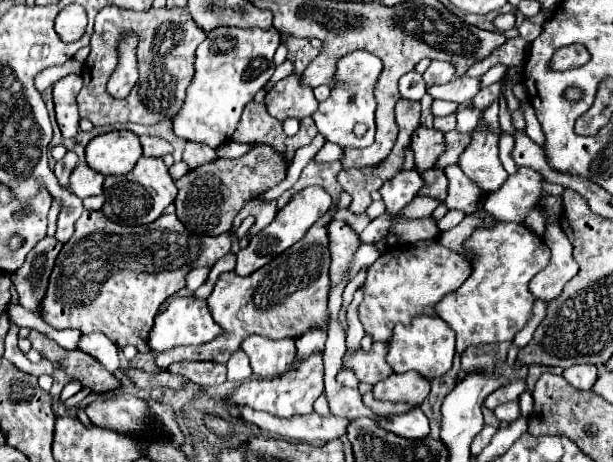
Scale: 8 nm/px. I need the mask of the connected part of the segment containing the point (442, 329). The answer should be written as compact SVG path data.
M415 316L409 324L397 324L393 328L393 338L389 340L387 364L395 372L415 370L423 378L433 380L451 370L455 356L455 334L439 316Z

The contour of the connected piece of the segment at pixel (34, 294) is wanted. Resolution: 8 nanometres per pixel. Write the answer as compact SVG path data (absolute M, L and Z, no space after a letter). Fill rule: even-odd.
M45 236L27 254L25 264L11 274L11 280L19 292L23 308L31 312L39 312L37 306L41 302L41 296L45 296L45 286L59 250L61 250L61 242L57 242L51 236Z

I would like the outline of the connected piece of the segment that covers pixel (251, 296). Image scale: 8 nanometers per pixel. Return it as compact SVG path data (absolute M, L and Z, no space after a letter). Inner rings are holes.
M325 214L319 218L317 224L309 228L309 232L295 242L289 250L273 258L265 268L259 268L247 278L237 276L235 272L225 272L219 276L211 296L207 298L209 310L213 320L225 330L225 336L215 338L215 342L207 342L201 346L181 346L173 348L169 352L159 352L155 354L155 366L167 369L171 362L179 360L201 360L201 362L219 362L227 364L229 356L239 348L239 342L247 338L249 334L261 334L269 338L299 338L311 328L323 328L327 330L329 324L329 308L327 308L327 296L329 296L329 264L331 264L331 254L329 254L329 236L327 236L327 226L331 222L331 214Z

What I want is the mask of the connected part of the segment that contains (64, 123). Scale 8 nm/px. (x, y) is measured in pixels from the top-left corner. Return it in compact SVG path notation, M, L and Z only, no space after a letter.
M69 74L59 82L55 82L53 86L55 114L63 138L73 138L79 132L79 112L77 112L75 96L79 94L81 86L83 86L83 78L79 74Z

